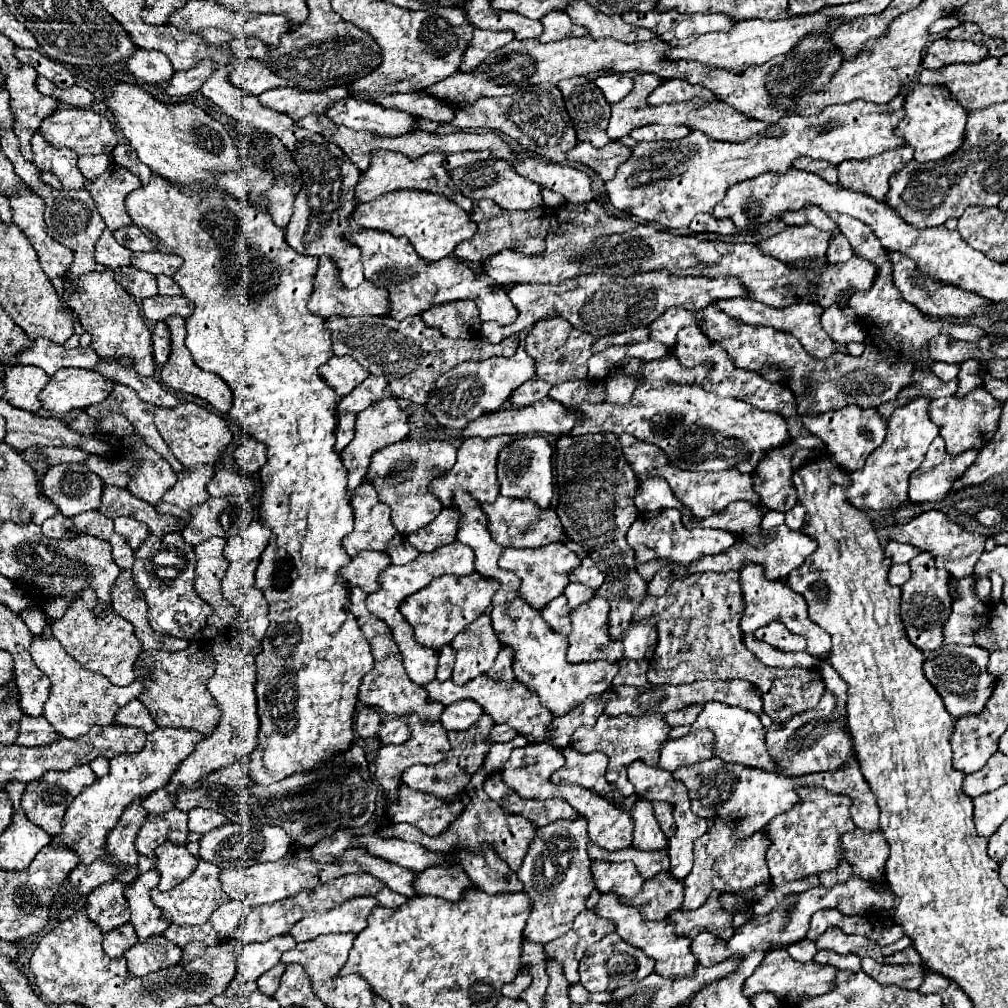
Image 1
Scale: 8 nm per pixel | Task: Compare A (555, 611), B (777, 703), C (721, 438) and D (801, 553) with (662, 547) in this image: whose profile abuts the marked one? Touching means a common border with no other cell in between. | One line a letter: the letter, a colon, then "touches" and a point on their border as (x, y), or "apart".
A: apart
B: touches (665, 592)
C: apart
D: touches (703, 556)

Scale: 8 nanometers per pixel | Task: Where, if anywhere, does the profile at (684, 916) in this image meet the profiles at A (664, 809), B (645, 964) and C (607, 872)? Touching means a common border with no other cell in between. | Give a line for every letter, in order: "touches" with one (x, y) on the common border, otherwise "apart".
A: apart
B: apart
C: apart

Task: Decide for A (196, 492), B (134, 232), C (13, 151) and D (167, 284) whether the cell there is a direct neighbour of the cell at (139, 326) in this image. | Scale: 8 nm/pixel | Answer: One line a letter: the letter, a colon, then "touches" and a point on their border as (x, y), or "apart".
A: apart
B: apart
C: touches (80, 280)
D: apart

